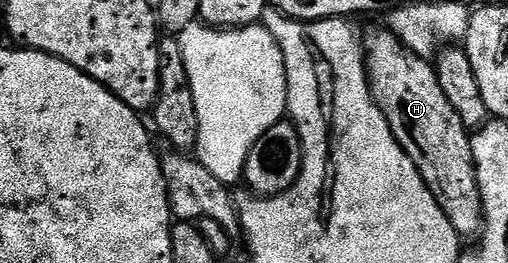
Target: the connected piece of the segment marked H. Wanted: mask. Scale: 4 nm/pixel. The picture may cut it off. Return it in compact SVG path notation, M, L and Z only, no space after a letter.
M385 29L371 34L367 39L364 38L363 52L369 74L369 89L373 93L379 111L383 111L395 139L401 144L403 151L411 159L411 163L415 163L419 175L435 195L443 215L447 215L458 237L468 239L474 236L473 238L476 238L485 224L485 212L479 195L477 168L473 162L471 133L466 129L463 119L455 115L455 107L451 107L447 95L443 95L443 87L439 87L436 68L426 58L409 50L398 39L396 33Z

